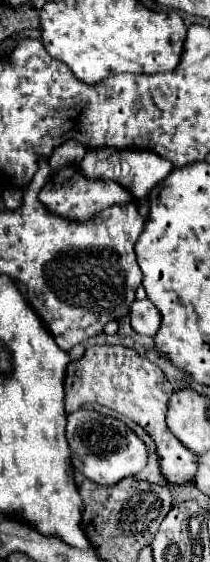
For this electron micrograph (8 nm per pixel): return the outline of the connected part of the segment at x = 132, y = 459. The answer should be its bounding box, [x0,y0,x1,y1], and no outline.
[67,409,149,485]

